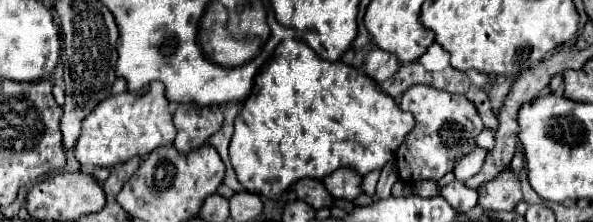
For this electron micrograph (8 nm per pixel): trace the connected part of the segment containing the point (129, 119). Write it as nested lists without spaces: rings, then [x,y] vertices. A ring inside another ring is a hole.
[[[151,83],[143,95],[125,91],[101,101],[83,121],[83,131],[75,145],[75,157],[83,167],[113,167],[115,163],[125,163],[131,157],[145,157],[155,147],[171,145],[173,139],[175,125],[169,115],[169,101],[163,85]]]

